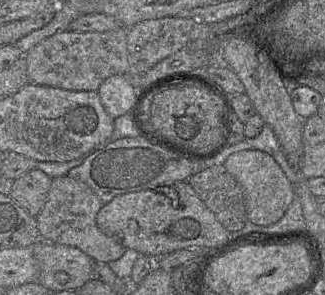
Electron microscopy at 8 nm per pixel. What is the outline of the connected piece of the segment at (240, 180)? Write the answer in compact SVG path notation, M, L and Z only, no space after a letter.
M242 150L231 154L223 166L242 189L248 221L266 226L283 217L294 199L294 185L272 156L260 150Z

